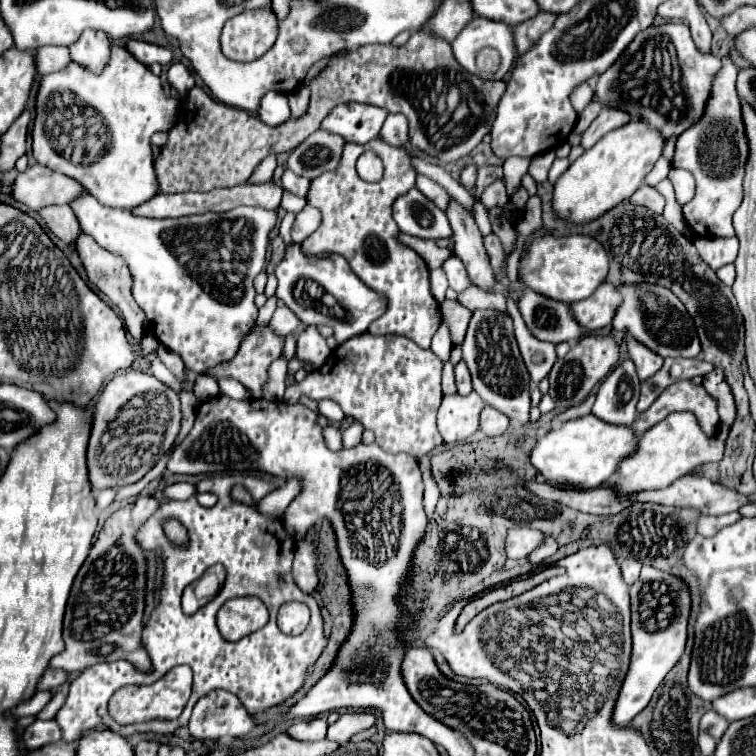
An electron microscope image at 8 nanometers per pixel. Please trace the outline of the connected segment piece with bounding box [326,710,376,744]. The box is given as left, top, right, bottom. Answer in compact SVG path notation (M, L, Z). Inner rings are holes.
M364 710L362 712L346 712L328 728L326 738L334 740L338 744L344 744L350 740L352 734L356 734L364 728L370 728L374 722L376 722L376 714L372 714L372 712L364 712Z

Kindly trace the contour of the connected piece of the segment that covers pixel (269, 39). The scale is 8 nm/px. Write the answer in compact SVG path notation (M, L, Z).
M270 8L244 10L230 18L220 34L222 52L230 60L252 62L262 56L278 36L278 22Z

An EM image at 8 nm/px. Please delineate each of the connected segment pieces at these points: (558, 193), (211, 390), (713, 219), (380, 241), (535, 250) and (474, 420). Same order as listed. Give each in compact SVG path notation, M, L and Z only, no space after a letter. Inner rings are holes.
M632 118L628 124L610 130L600 138L590 150L576 158L570 168L554 184L554 212L570 222L590 222L606 214L612 206L634 194L646 174L654 168L656 160L662 156L664 138L658 128L650 126L646 120Z
M200 374L200 376L196 378L196 382L194 382L194 394L196 394L198 400L214 398L214 396L220 394L220 390L218 390L218 382L216 382L214 378L210 378L210 376Z
M730 56L722 58L722 68L714 74L712 78L712 90L710 96L706 100L704 106L704 114L698 122L694 122L690 128L686 128L678 142L676 142L676 156L674 156L674 166L688 170L694 178L696 178L696 194L690 202L686 202L682 206L684 218L690 226L690 230L696 236L732 236L734 234L734 226L732 226L732 216L738 210L738 206L742 204L744 198L744 190L742 190L742 180L744 180L744 172L746 172L746 162L750 156L750 148L748 148L748 138L746 138L746 128L742 122L742 106L738 102L736 90L734 90L734 78L738 74L736 64L732 62Z
M370 140L366 144L346 144L346 150L344 150L344 158L342 158L342 166L338 166L338 170L330 172L330 174L322 174L318 178L314 178L314 182L310 184L310 190L308 190L308 196L306 196L306 202L310 206L316 206L320 212L322 212L322 224L320 228L310 234L304 242L302 242L302 250L306 250L306 254L342 254L352 272L370 288L374 290L376 294L384 296L388 300L388 308L386 312L374 320L370 326L368 326L368 332L370 334L400 334L400 336L406 336L410 340L414 340L420 348L430 348L430 340L432 340L432 334L434 334L434 326L440 324L440 308L438 308L438 302L436 298L432 296L430 292L430 282L428 282L428 266L424 264L424 260L412 250L408 248L406 244L402 244L398 240L398 226L392 218L392 204L398 196L404 196L416 182L416 172L412 170L410 166L410 160L408 160L408 154L404 148L396 148L396 146L388 146L380 140ZM366 150L372 150L382 162L384 162L384 176L380 182L366 182L358 176L354 164L358 160L360 154L364 154ZM332 206L342 206L346 208L346 218L342 220L336 220L332 218Z
M572 234L564 238L544 236L534 240L526 258L520 262L518 272L532 290L538 290L548 298L556 298L562 302L578 302L592 296L596 288L606 280L608 254L604 246L592 236L584 234Z
M470 392L468 396L444 396L438 410L438 428L446 444L466 440L478 430L478 414L484 408L482 398Z

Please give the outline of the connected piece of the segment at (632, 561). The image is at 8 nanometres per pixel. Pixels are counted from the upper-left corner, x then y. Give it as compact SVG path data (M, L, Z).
M626 558L626 560L622 562L622 576L624 576L624 582L626 582L628 586L638 580L640 568L642 568L642 564L640 564L636 558Z

